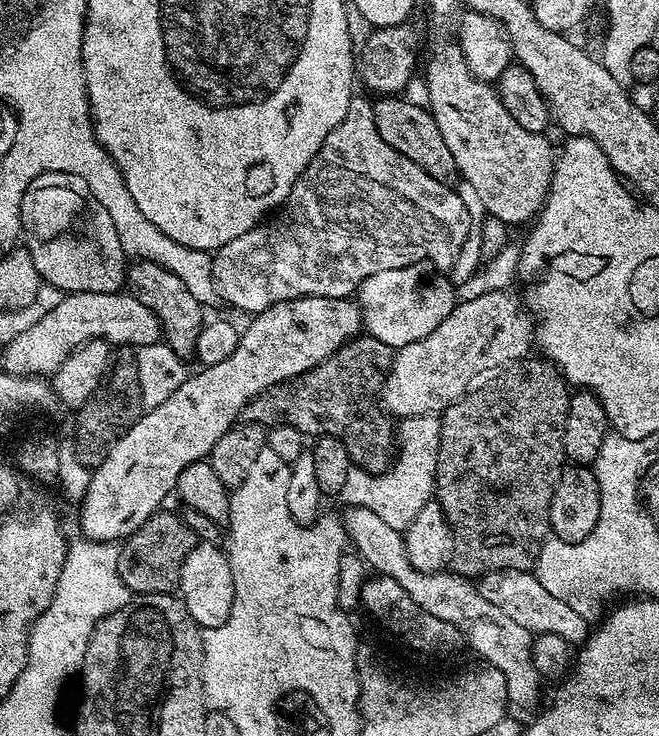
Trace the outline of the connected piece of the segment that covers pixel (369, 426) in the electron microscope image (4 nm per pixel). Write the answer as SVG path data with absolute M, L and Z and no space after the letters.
M361 334L343 344L333 356L327 356L318 366L262 390L244 407L243 419L263 426L286 423L312 438L333 436L346 446L355 467L373 474L387 472L394 459L394 424L392 428L393 421L378 403L377 396L384 387L388 369L392 367L393 355L393 349L378 342L378 338Z

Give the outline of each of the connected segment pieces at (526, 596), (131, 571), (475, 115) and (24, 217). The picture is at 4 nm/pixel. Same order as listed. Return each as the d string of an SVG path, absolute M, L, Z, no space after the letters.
M531 571L486 572L479 581L478 591L482 598L498 606L511 621L515 621L536 636L554 634L564 639L569 646L576 646L589 635L589 617L578 614L574 606L566 606L566 602L554 598Z
M167 510L158 511L119 545L118 574L134 594L175 593L180 582L182 562L186 562L186 554L190 554L197 543L197 534L183 515L180 517Z
M454 42L452 52L440 52L436 60L427 57L426 62L432 66L432 72L425 68L422 72L422 79L429 88L427 107L438 122L438 130L442 130L442 138L446 138L446 146L450 149L450 154L454 154L457 173L475 187L476 193L482 198L487 215L494 216L509 226L524 223L527 225L540 215L544 202L548 199L548 192L552 188L554 167L552 144L547 140L549 138L547 135L522 130L522 126L518 126L518 122L510 118L510 110L502 106L500 96L491 83L479 80L478 77L468 80L471 71L469 69L464 72L467 62L461 49L456 52L459 47L459 44Z
M47 172L34 178L20 207L20 226L26 240L28 236L26 247L34 262L34 270L38 270L43 283L54 286L60 293L118 292L125 287L126 257L120 232L114 226L114 218L110 218L106 206L102 206L102 202L90 194L90 186L82 182L78 174Z

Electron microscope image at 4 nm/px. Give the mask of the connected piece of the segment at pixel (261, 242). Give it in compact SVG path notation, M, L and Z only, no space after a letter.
M356 94L350 106L346 106L346 118L330 130L326 142L322 142L316 157L308 163L298 182L294 182L279 211L267 222L255 224L246 234L238 234L238 238L223 244L215 253L212 276L223 299L225 296L233 300L248 314L264 312L278 302L303 296L343 300L351 297L367 276L382 270L425 262L437 270L450 269L470 226L471 216L455 187L430 178L422 166L410 162L410 158L398 154L394 146L384 141L374 126L372 100Z

